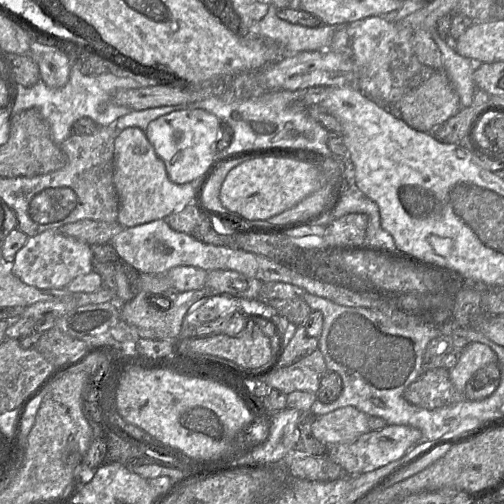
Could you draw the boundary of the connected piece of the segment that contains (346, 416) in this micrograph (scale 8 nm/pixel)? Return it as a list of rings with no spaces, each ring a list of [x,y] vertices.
[[[352,406],[319,416],[312,424],[312,434],[325,445],[354,442],[369,432],[369,416]]]

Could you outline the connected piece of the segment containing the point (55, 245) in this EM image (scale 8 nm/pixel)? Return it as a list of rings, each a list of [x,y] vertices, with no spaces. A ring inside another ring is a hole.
[[[48,229],[28,237],[25,245],[17,252],[12,273],[27,285],[40,289],[65,288],[72,280],[93,270],[89,244],[64,235],[59,229]]]

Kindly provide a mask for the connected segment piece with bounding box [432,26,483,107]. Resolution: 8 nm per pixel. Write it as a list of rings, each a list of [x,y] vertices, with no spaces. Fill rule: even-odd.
[[[437,26],[433,28],[432,38],[441,52],[443,71],[460,97],[461,107],[470,107],[476,92],[473,73],[483,63],[474,62],[451,49],[438,35]]]

